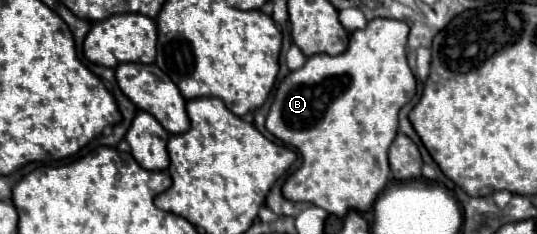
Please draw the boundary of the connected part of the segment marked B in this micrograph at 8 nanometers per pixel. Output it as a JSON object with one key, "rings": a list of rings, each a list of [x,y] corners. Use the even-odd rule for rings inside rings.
{"rings":[[[373,18],[373,20],[367,22],[365,28],[351,32],[351,36],[349,36],[349,46],[347,46],[347,50],[345,50],[343,54],[339,54],[339,56],[327,56],[327,54],[311,56],[311,58],[307,58],[307,62],[305,62],[303,68],[289,72],[289,74],[279,82],[279,86],[277,86],[277,90],[275,90],[275,96],[273,96],[273,104],[271,104],[269,116],[267,116],[267,122],[265,122],[265,128],[267,128],[275,138],[279,138],[279,140],[283,140],[285,144],[293,146],[293,148],[301,154],[301,158],[303,158],[301,166],[285,180],[285,184],[283,184],[283,188],[281,188],[281,192],[283,192],[283,196],[285,196],[287,200],[291,200],[291,202],[311,202],[311,204],[315,204],[315,206],[319,206],[319,208],[323,208],[323,210],[327,210],[327,212],[339,216],[339,218],[343,218],[349,210],[365,212],[365,210],[371,208],[371,204],[375,202],[377,194],[385,188],[387,178],[389,178],[387,150],[389,150],[389,144],[393,142],[393,138],[395,138],[395,134],[397,134],[397,112],[399,112],[399,110],[411,100],[411,96],[415,94],[415,76],[413,76],[413,72],[411,72],[411,68],[409,68],[409,64],[407,64],[407,52],[405,52],[405,48],[407,48],[407,34],[409,34],[409,26],[407,26],[405,22],[401,22],[401,20],[393,20],[393,18]]]}

